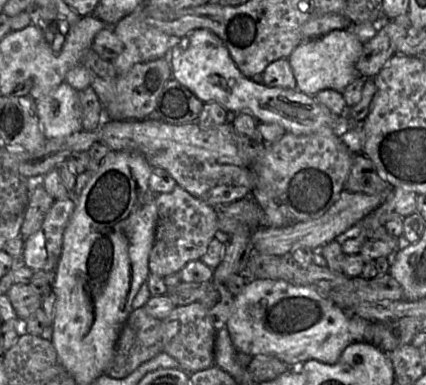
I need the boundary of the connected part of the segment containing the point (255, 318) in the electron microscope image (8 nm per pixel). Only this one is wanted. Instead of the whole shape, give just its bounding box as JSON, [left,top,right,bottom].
[226,279,354,367]

